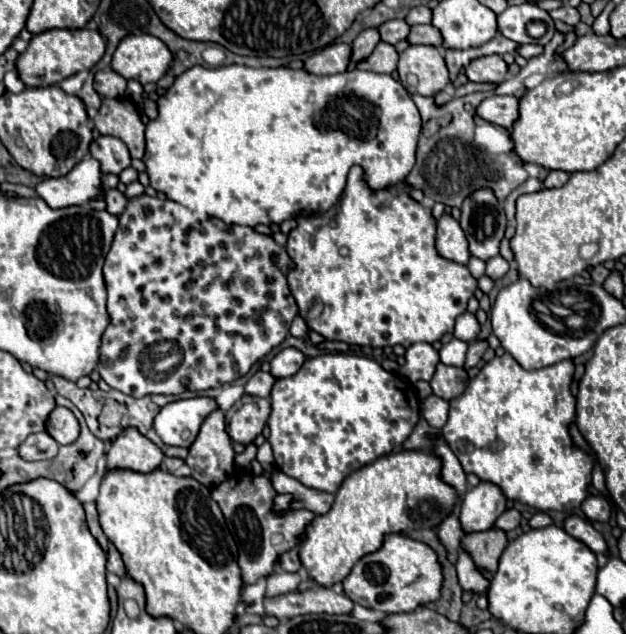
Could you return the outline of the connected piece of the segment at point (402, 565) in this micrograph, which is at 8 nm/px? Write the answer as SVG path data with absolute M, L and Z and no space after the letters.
M386 535L378 551L364 555L344 579L344 593L354 603L386 613L408 613L418 605L432 603L440 597L442 571L436 553L410 537Z

